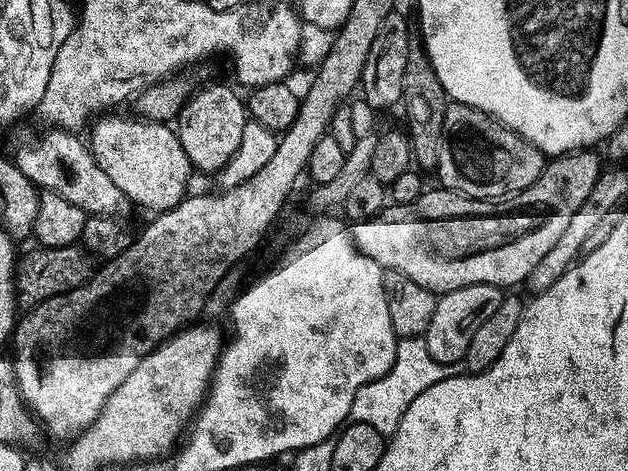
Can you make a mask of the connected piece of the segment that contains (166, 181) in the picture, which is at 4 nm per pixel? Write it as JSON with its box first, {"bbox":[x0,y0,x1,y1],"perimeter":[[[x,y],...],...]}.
{"bbox":[87,112,191,212],"perimeter":[[[117,112],[98,117],[92,123],[93,135],[87,138],[88,145],[99,168],[111,176],[115,188],[119,188],[130,203],[138,202],[152,212],[170,210],[187,197],[188,190],[185,189],[191,175],[189,157],[183,152],[183,144],[179,144],[177,131],[172,125],[134,117],[120,118]]]}

